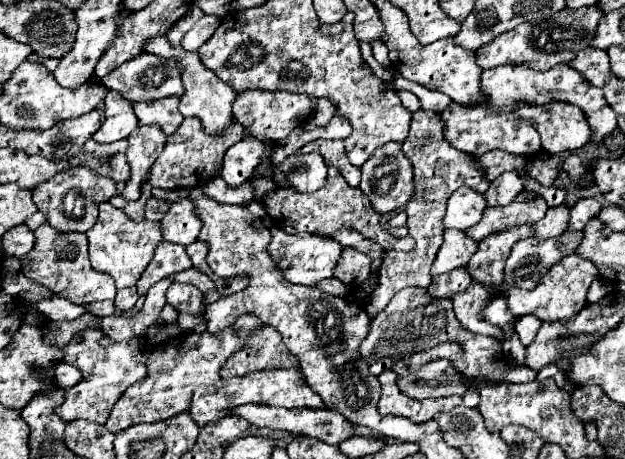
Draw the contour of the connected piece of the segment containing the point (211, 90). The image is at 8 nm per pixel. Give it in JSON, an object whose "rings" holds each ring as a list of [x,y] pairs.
{"rings":[[[156,37],[156,39],[150,39],[144,49],[148,53],[154,53],[154,55],[160,55],[160,57],[176,57],[176,61],[180,61],[182,65],[182,85],[186,89],[184,97],[180,99],[180,113],[184,117],[196,117],[200,119],[204,131],[212,137],[218,137],[222,135],[228,125],[234,125],[234,117],[232,117],[232,101],[236,97],[234,89],[228,89],[228,85],[224,85],[224,81],[220,81],[220,77],[216,77],[210,69],[206,69],[202,63],[200,63],[200,57],[198,53],[190,53],[190,51],[184,51],[182,47],[180,49],[174,49],[168,45],[166,37]]]}

